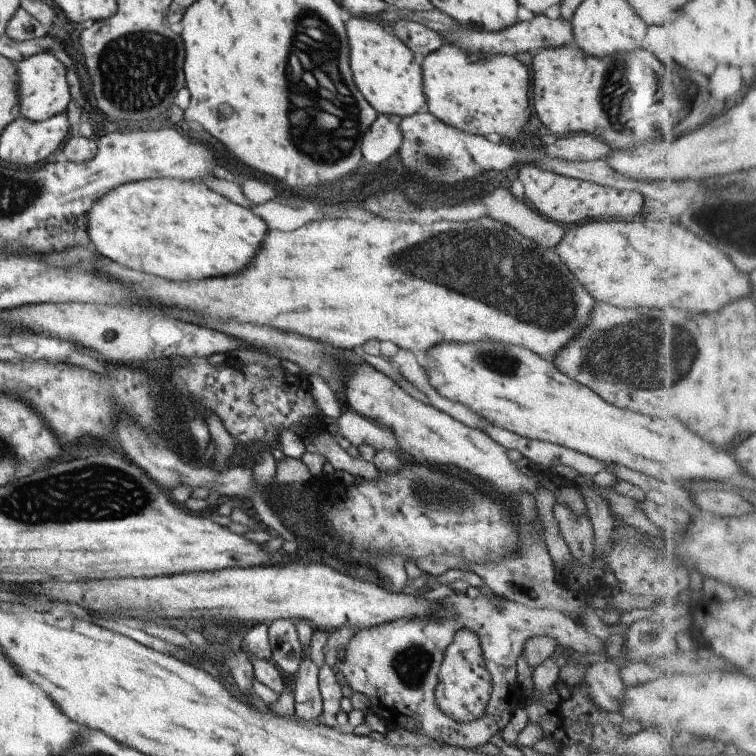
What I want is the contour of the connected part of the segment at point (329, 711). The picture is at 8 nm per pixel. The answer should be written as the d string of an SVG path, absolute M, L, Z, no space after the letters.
M330 663L317 669L317 689L321 696L321 714L317 716L316 721L343 733L348 728L343 725L338 726L335 721L335 714L340 710L339 702L342 698L340 687L339 676Z

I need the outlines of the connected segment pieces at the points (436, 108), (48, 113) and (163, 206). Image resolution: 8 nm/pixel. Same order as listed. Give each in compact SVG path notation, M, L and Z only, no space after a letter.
M444 44L438 50L424 56L421 60L421 76L423 76L423 93L426 100L425 109L441 122L463 133L481 135L483 137L497 138L507 136L515 138L521 126L528 122L529 111L529 85L531 78L523 59L507 54L467 54L459 50L459 46Z
M37 53L15 64L18 72L20 114L30 121L42 121L65 111L71 100L66 81L65 60L58 54Z
M153 178L121 184L95 199L86 216L89 240L99 254L119 262L121 266L175 282L201 280L241 270L253 258L255 250L259 248L259 240L267 230L263 220L249 208L227 202L227 198L207 190L207 186L199 182L183 182L177 178Z

